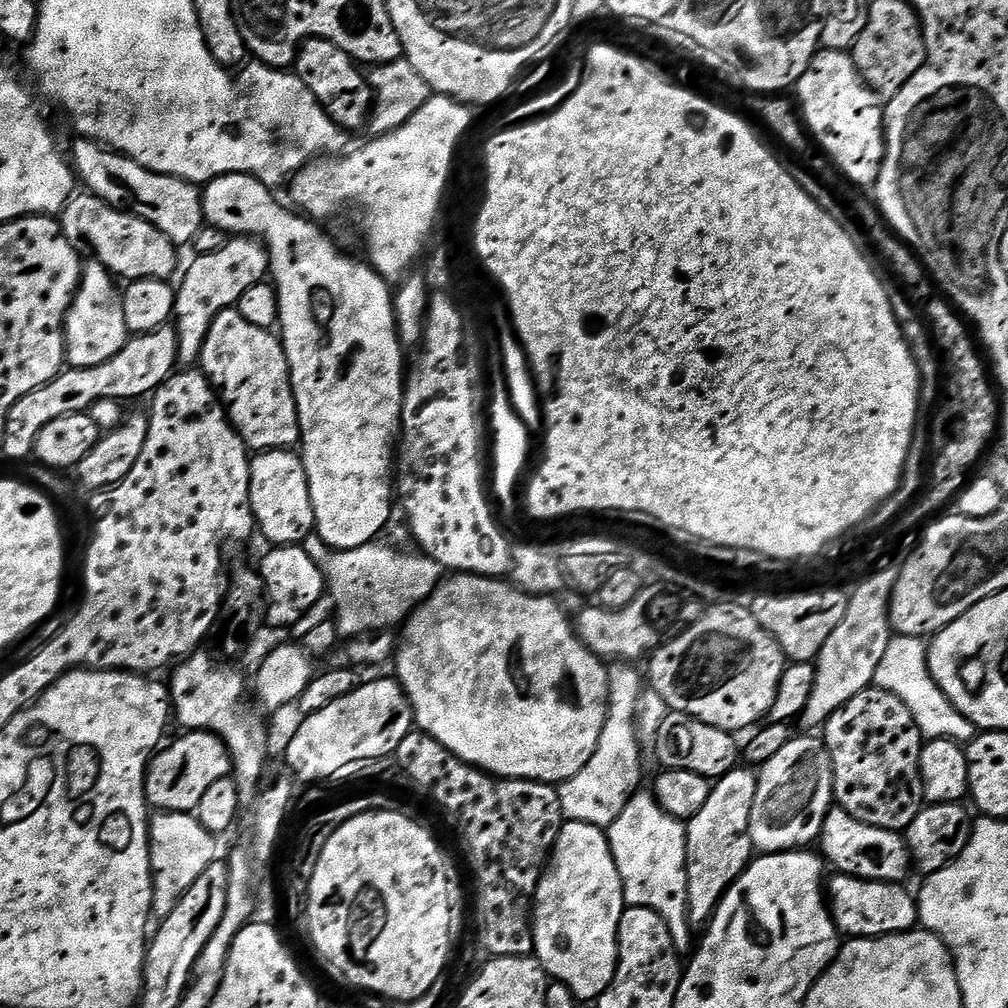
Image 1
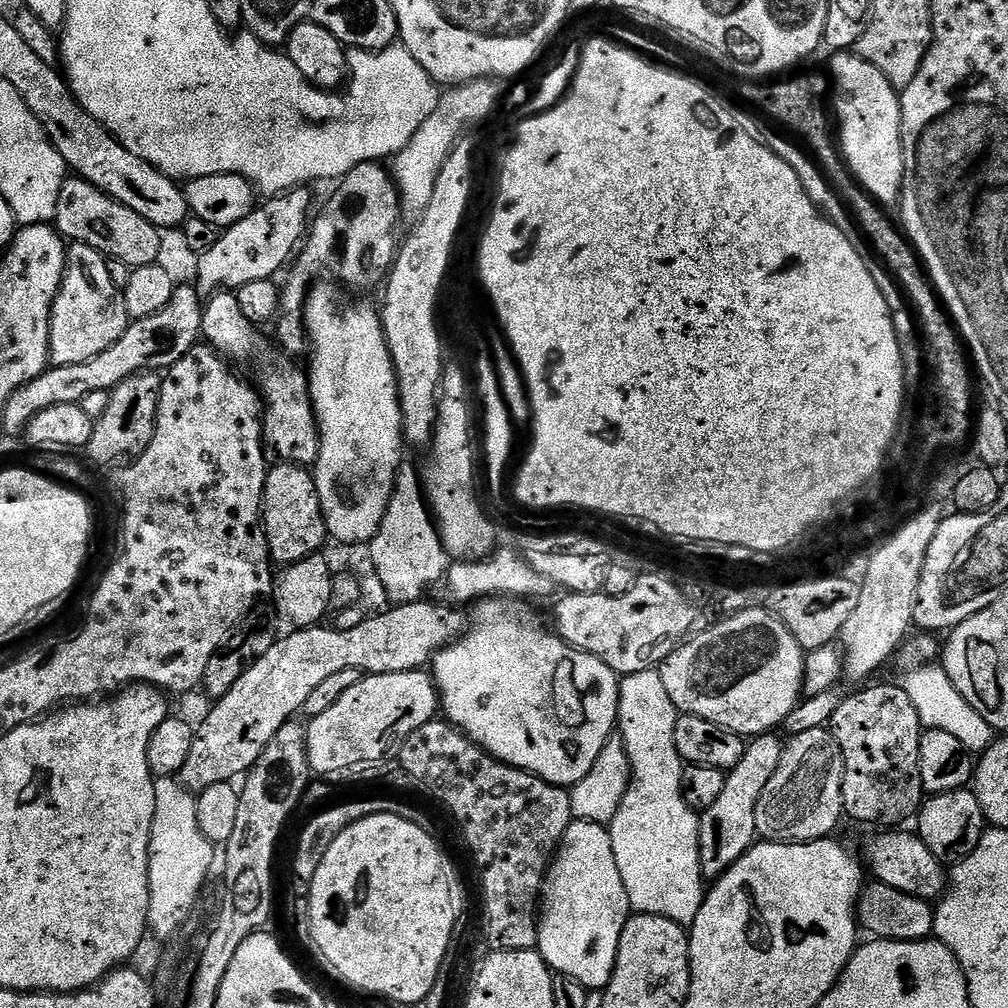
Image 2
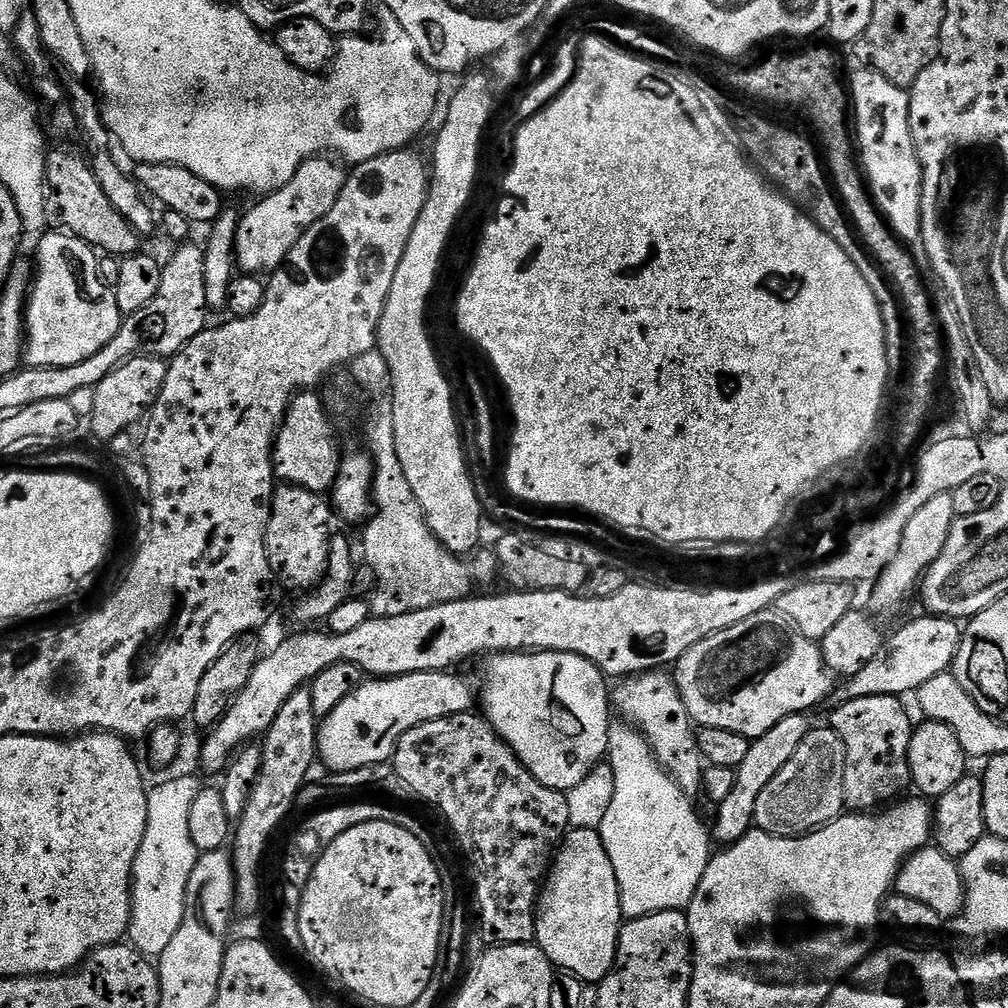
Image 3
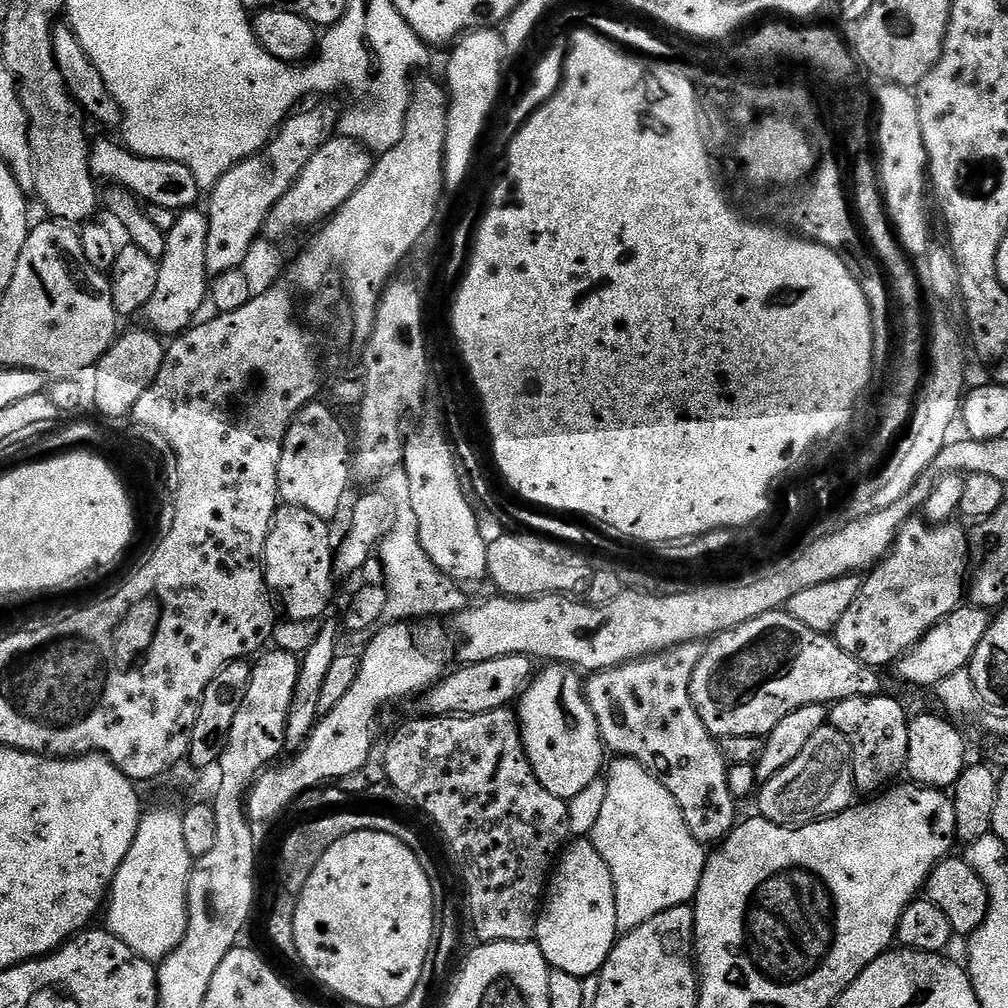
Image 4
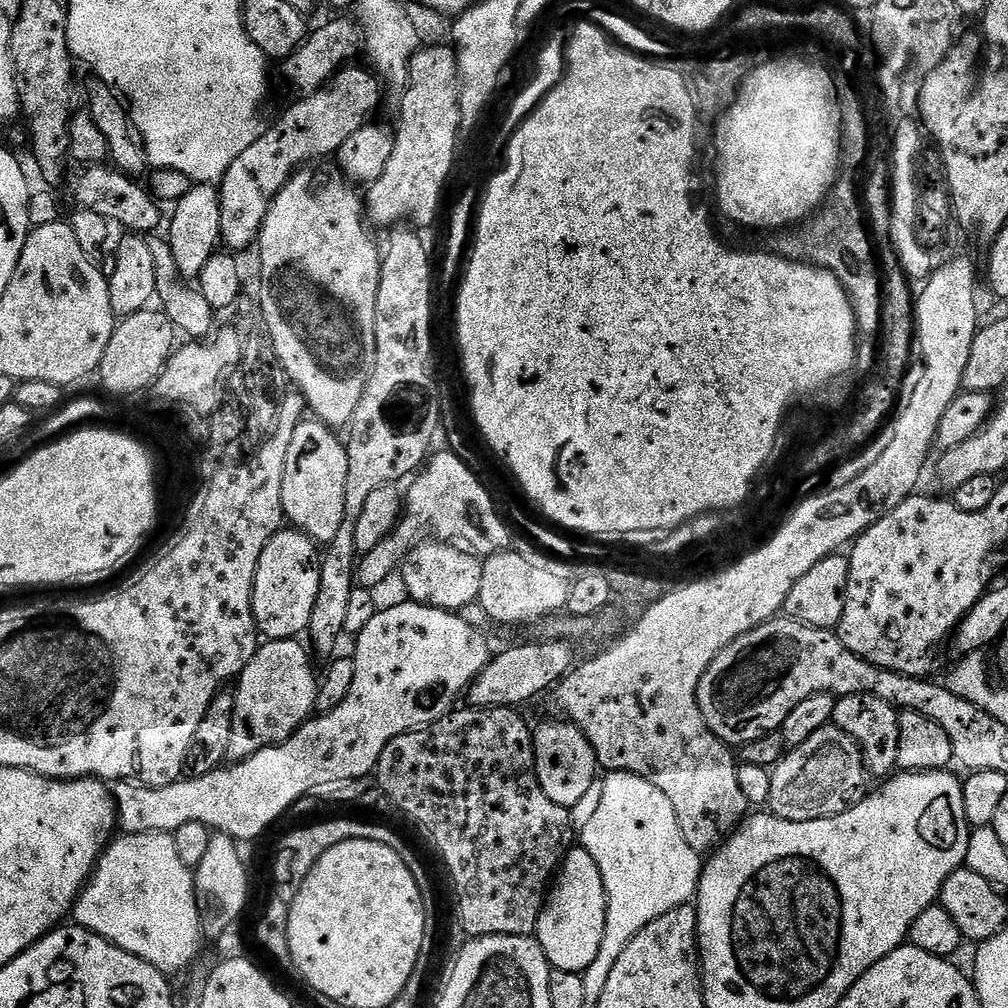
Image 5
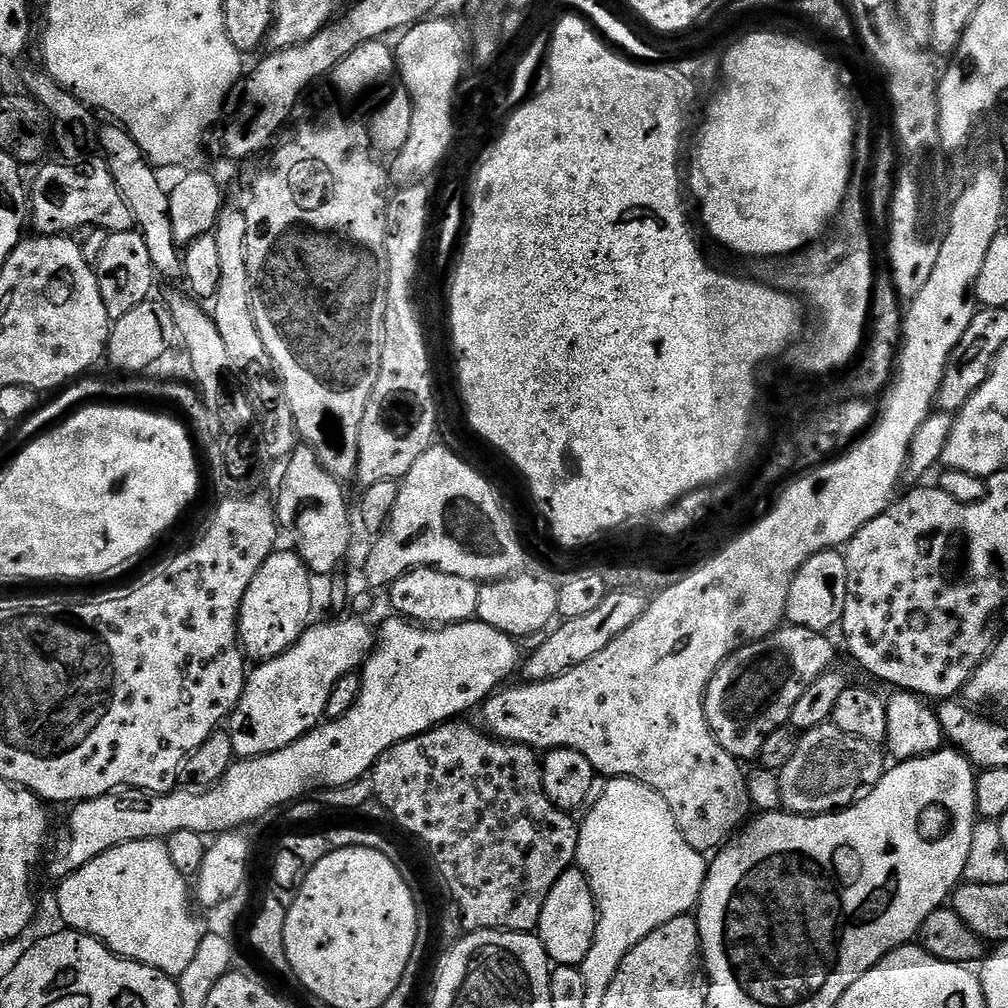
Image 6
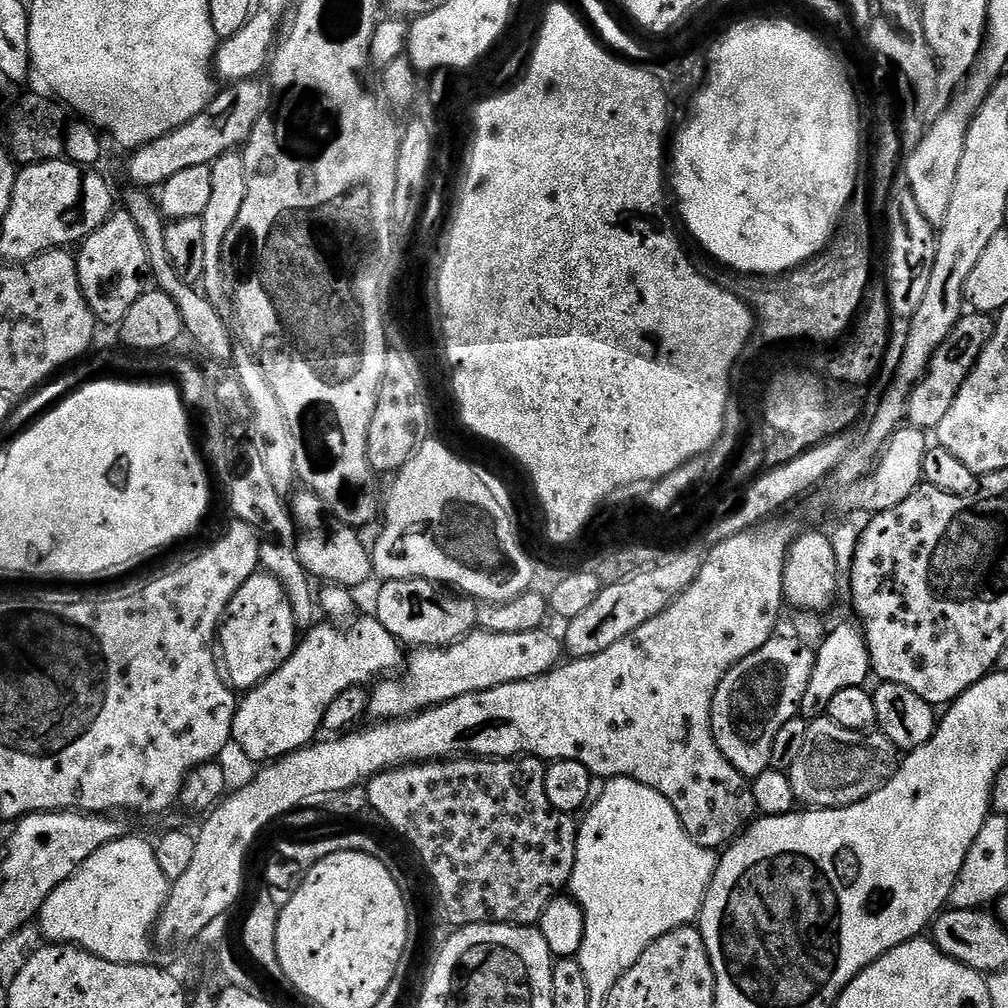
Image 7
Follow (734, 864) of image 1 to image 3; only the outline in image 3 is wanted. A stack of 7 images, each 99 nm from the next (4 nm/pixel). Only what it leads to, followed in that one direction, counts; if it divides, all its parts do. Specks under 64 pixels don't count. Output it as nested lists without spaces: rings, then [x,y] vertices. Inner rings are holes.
[[[801,714],[782,718],[774,730],[762,734],[756,740],[751,741],[746,750],[746,758],[740,767],[736,769],[736,781],[734,790],[730,790],[729,796],[715,809],[716,825],[713,823],[710,828],[711,835],[715,843],[720,846],[727,846],[738,842],[747,832],[753,831],[754,821],[756,819],[756,807],[758,806],[758,794],[770,786],[774,774],[794,758],[794,750],[802,746],[802,742],[808,736],[810,731],[809,717]],[[717,840],[717,841],[716,841]]]

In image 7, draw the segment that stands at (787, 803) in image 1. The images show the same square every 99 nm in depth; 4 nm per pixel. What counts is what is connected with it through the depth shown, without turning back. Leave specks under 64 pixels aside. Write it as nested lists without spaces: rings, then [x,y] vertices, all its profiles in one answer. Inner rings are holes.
[[[821,718],[809,723],[806,743],[786,775],[797,801],[809,809],[845,808],[874,794],[896,772],[898,750],[879,730],[855,732]]]

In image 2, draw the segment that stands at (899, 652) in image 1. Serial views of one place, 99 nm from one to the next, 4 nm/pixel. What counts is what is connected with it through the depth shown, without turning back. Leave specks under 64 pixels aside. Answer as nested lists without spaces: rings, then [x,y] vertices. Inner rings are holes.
[[[933,662],[923,664],[921,668],[914,668],[903,673],[902,686],[914,702],[914,710],[918,710],[921,729],[933,732],[934,730],[946,730],[946,734],[951,734],[953,738],[958,738],[966,750],[975,753],[977,750],[983,750],[990,743],[990,729],[986,718],[958,694],[958,690],[950,682],[946,670],[939,663]]]

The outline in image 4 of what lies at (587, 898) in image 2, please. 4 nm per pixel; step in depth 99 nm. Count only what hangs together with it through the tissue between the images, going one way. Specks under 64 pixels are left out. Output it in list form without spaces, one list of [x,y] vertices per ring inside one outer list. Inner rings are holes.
[[[573,839],[561,851],[548,881],[540,915],[536,918],[534,943],[540,947],[542,954],[548,959],[552,968],[581,978],[592,978],[599,973],[617,939],[616,899],[614,898],[614,882],[610,874],[610,866],[606,866],[602,854],[598,854],[591,839]]]

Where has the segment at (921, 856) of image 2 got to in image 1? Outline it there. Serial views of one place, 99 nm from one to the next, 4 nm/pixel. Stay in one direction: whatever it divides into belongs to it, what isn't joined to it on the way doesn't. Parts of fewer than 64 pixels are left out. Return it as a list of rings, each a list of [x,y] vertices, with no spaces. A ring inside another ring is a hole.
[[[839,806],[829,808],[826,822],[820,831],[818,848],[823,859],[831,867],[832,864],[836,867],[837,873],[857,876],[863,880],[877,880],[883,884],[904,882],[907,881],[908,868],[910,872],[913,867],[912,853],[908,851],[907,839],[901,833],[858,822]]]

